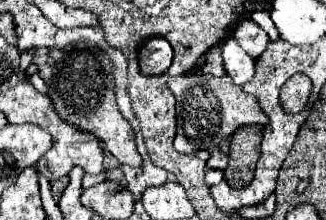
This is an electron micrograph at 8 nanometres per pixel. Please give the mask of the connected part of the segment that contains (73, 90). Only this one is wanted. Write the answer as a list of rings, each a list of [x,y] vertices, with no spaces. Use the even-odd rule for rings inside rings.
[[[36,48],[32,62],[38,66],[38,74],[46,82],[50,98],[62,120],[66,120],[68,124],[72,124],[80,130],[88,130],[94,136],[98,136],[104,142],[104,148],[108,152],[112,152],[118,158],[118,162],[130,164],[130,166],[142,164],[140,154],[134,144],[134,132],[132,132],[128,120],[116,108],[114,84],[112,84],[112,76],[110,76],[112,68],[110,68],[110,60],[106,54],[100,54],[100,56],[92,54],[92,60],[90,58],[86,60],[82,56],[72,58],[62,50]]]

